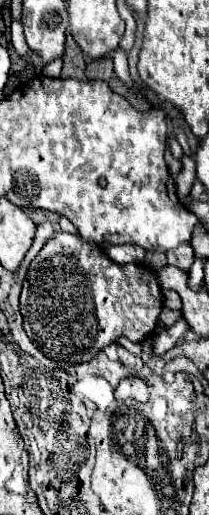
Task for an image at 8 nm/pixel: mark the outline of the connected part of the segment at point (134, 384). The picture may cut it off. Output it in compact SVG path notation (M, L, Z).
M131 375L115 387L115 399L135 399L145 403L149 399L149 389L141 375Z

